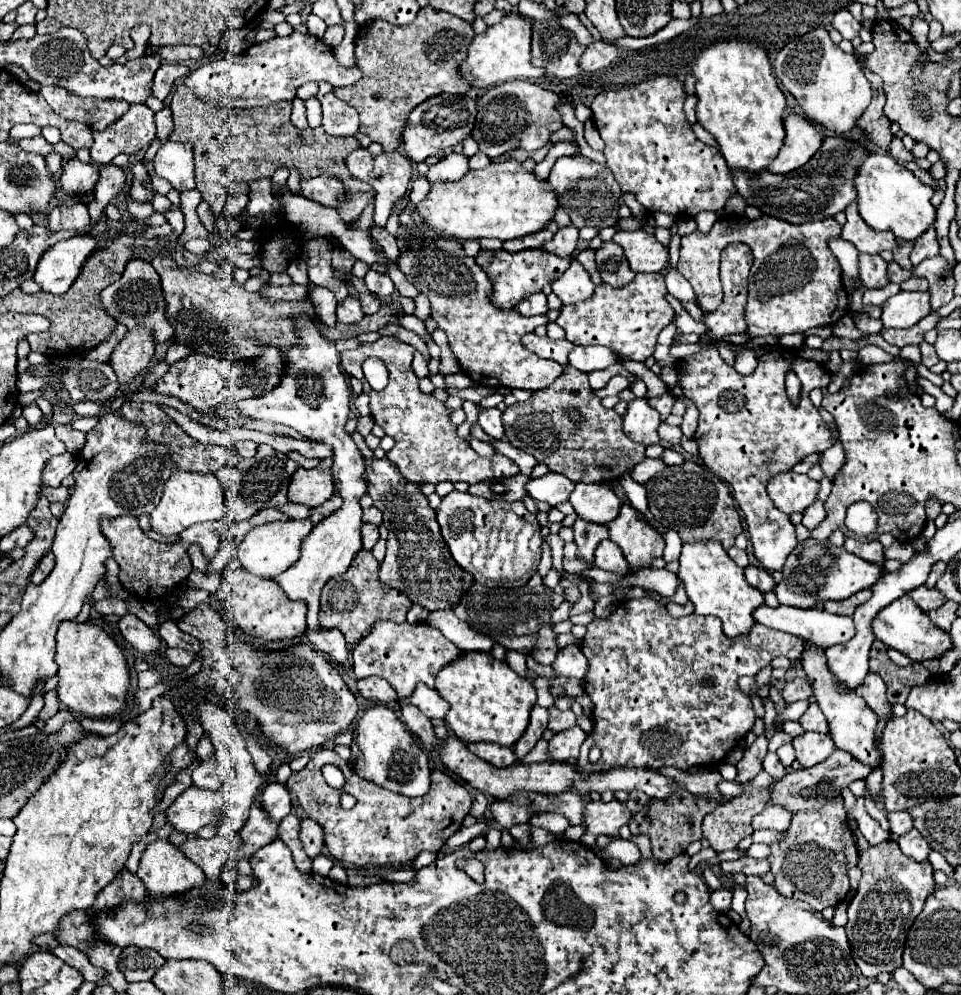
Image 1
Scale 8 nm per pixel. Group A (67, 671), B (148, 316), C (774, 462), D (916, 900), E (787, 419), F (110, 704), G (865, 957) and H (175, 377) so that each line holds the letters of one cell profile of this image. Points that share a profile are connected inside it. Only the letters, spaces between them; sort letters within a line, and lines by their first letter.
A F
B
C E
D G
H

